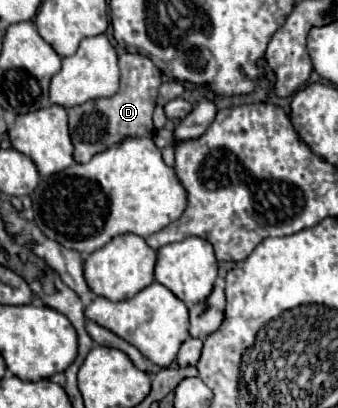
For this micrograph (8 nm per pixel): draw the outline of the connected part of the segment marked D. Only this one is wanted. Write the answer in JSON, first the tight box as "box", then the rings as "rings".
{"box":[68,54,162,162],"rings":[[[120,54],[120,90],[110,98],[96,98],[68,110],[70,138],[74,144],[74,160],[88,162],[94,154],[112,148],[128,136],[154,136],[152,112],[156,106],[158,88],[162,84],[162,74],[158,66],[142,54]]]}

